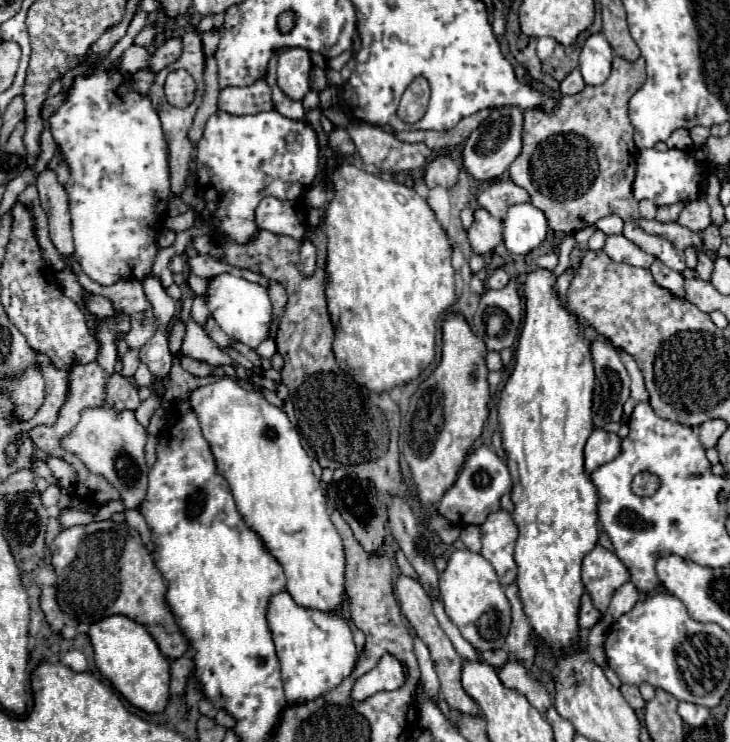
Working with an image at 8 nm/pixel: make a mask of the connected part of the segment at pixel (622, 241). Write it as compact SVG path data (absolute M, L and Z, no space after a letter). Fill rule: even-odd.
M608 235L604 253L614 261L624 261L624 263L644 267L644 269L648 269L654 261L652 255L644 253L640 247L636 247L632 241L628 241L624 235Z

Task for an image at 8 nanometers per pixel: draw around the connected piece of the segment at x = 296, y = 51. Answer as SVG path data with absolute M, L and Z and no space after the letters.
M300 47L284 49L278 57L278 87L290 99L300 101L310 91L310 71L310 51Z

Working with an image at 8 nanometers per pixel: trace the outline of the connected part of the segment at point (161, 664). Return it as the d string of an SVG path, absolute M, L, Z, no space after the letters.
M112 615L94 623L88 635L96 653L96 667L114 689L136 709L162 713L170 699L170 661L160 653L150 633L124 615Z

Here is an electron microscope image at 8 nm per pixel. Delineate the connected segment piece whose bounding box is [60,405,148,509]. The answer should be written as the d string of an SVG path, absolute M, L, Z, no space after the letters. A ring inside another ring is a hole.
M86 407L76 427L60 439L62 447L76 455L88 471L108 479L120 493L126 509L140 507L146 495L148 467L144 461L146 429L136 421L134 411L116 411L112 407Z

